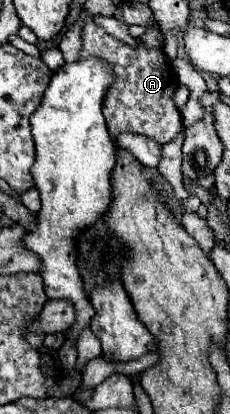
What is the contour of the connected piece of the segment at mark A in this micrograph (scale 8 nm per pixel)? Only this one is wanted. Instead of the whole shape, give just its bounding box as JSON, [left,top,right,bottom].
[78,20,182,144]

